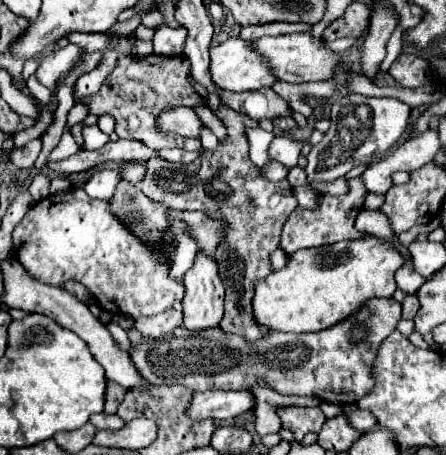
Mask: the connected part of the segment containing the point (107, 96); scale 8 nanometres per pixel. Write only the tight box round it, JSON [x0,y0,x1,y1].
[82,55,200,149]

